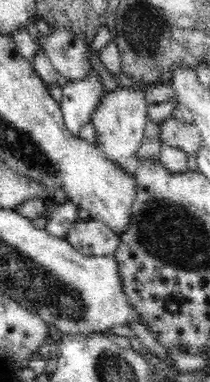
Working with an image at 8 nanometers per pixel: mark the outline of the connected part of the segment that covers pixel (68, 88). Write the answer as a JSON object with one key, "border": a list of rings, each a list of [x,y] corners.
{"border":[[[91,66],[88,77],[81,78],[80,81],[70,81],[61,87],[63,94],[59,105],[64,125],[76,137],[81,128],[91,120],[93,112],[106,95],[102,86],[98,72]]]}

